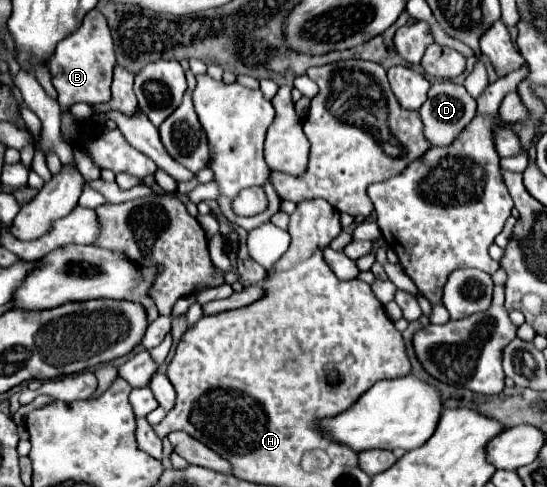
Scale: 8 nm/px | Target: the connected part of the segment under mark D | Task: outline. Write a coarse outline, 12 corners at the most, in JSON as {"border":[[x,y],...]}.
{"border":[[449,80],[431,84],[419,114],[433,146],[451,144],[477,102]]}

